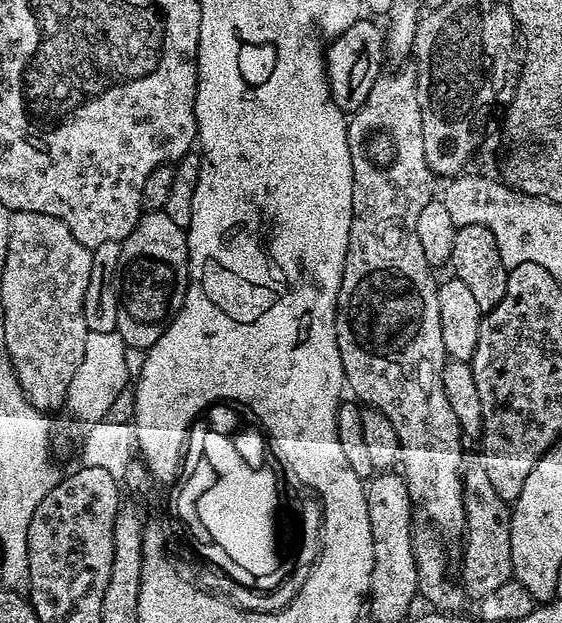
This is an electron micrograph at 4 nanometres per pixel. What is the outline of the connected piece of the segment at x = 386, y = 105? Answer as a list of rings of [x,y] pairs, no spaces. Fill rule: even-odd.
[[[403,66],[398,70],[384,71],[373,82],[373,90],[369,90],[369,98],[347,121],[347,137],[349,138],[349,150],[355,150],[351,155],[353,162],[353,218],[351,219],[351,229],[349,230],[349,246],[345,254],[345,270],[341,274],[341,290],[337,298],[337,310],[335,311],[335,333],[337,334],[337,346],[341,350],[341,366],[343,367],[343,379],[349,392],[356,396],[356,401],[364,400],[362,403],[369,408],[375,408],[389,422],[393,422],[393,430],[397,430],[399,439],[399,458],[401,461],[401,475],[403,481],[407,483],[407,489],[411,495],[412,505],[419,508],[432,520],[434,531],[442,534],[444,537],[455,536],[462,537],[467,523],[465,522],[465,508],[463,506],[463,473],[465,471],[465,459],[463,460],[463,443],[465,437],[457,422],[457,414],[453,414],[453,406],[449,406],[449,398],[445,398],[445,386],[443,385],[443,365],[448,360],[448,354],[445,350],[445,342],[441,342],[441,312],[437,306],[437,280],[431,277],[433,272],[432,265],[427,263],[424,252],[421,250],[421,242],[417,239],[417,218],[421,215],[421,210],[429,206],[429,202],[436,195],[435,183],[437,177],[431,171],[429,162],[425,162],[425,138],[421,134],[421,106],[417,106],[417,82],[415,81],[415,70],[411,66]],[[365,124],[385,124],[395,140],[399,154],[387,154],[385,156],[385,168],[371,168],[363,156],[361,146],[363,134],[365,134]]]

